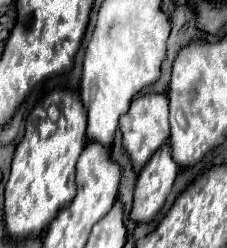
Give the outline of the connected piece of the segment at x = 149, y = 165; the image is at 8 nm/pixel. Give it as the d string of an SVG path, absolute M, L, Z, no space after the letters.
M166 142L156 150L156 154L146 162L142 168L136 192L134 192L134 206L132 206L132 220L134 222L150 222L162 210L174 178L178 174L178 166L172 160L170 144Z

